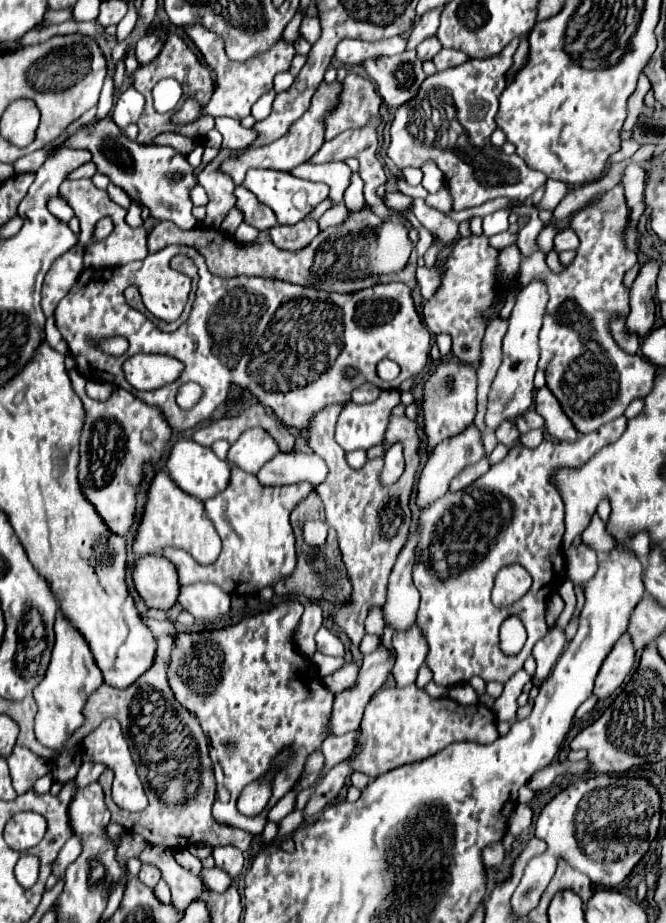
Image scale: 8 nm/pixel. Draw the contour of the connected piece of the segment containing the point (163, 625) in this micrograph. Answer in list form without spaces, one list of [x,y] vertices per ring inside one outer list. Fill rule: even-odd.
[[[147,618],[145,622],[147,622],[147,626],[151,628],[151,632],[155,634],[155,637],[160,637],[164,634],[170,634],[171,636],[175,637],[178,633],[173,624],[169,623],[168,621],[158,621]]]

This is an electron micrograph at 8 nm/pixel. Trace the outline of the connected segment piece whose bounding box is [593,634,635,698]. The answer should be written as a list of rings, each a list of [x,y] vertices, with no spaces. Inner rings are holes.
[[[623,634],[617,640],[615,648],[609,652],[607,660],[603,662],[603,666],[597,674],[597,680],[595,680],[593,694],[599,698],[611,696],[625,682],[633,664],[635,664],[635,648],[633,648],[631,636]]]

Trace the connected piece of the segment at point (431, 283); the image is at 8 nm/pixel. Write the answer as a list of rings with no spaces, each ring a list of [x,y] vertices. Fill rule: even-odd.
[[[419,266],[415,274],[417,274],[415,278],[417,278],[417,284],[419,284],[419,288],[421,288],[423,298],[425,298],[425,300],[427,300],[427,298],[431,298],[431,296],[435,294],[437,286],[441,284],[441,276],[437,274],[437,270],[435,270],[435,268],[427,270],[425,266]]]

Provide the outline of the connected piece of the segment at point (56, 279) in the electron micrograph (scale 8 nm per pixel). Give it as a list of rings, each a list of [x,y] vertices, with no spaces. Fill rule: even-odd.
[[[77,243],[71,250],[67,250],[55,264],[51,266],[51,272],[47,272],[43,282],[43,312],[47,318],[53,316],[59,300],[71,290],[75,284],[79,272],[83,270],[84,247]]]

